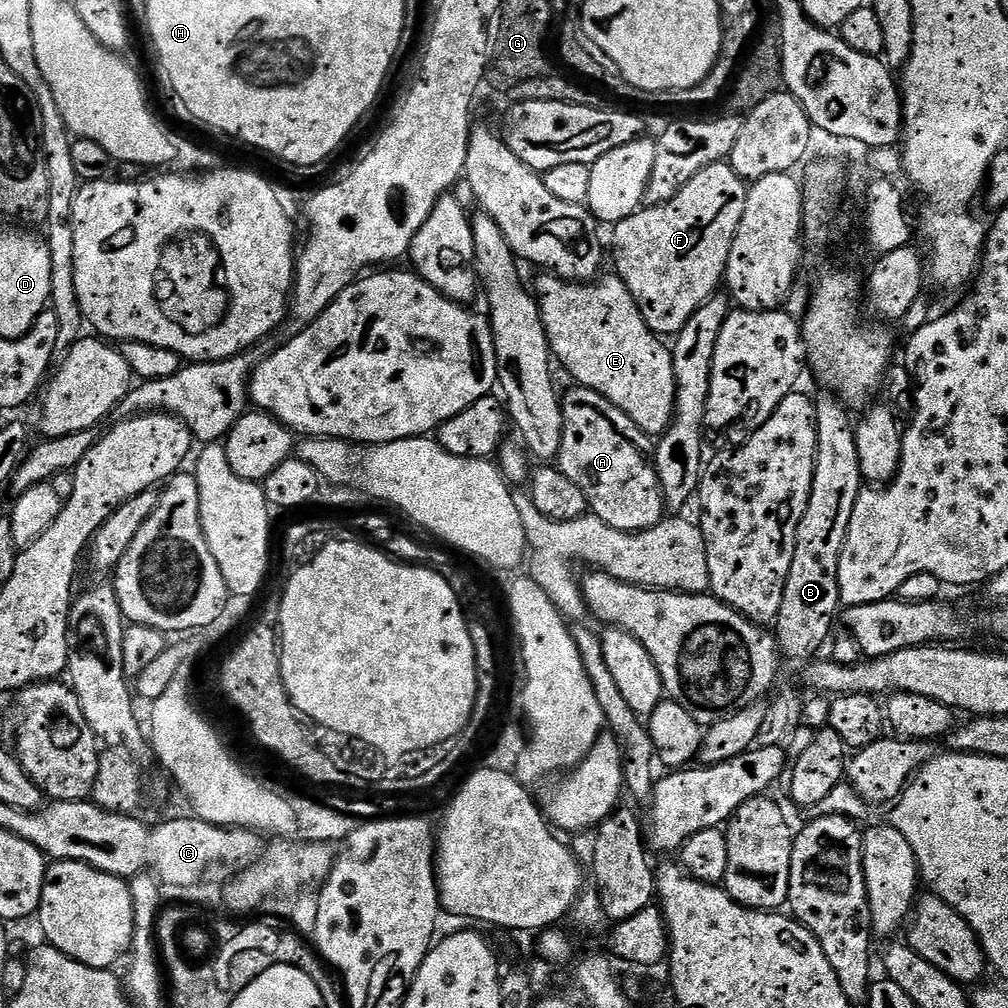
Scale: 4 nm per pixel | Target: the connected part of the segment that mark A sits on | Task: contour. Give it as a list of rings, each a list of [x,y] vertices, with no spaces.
[[[572,386],[568,393],[563,393],[560,410],[562,446],[558,457],[558,469],[582,490],[591,515],[602,518],[606,526],[623,532],[641,532],[665,519],[664,496],[660,492],[660,483],[650,459],[650,440],[641,428],[625,412],[618,410],[614,402],[602,398],[602,394],[598,394],[592,388]]]

